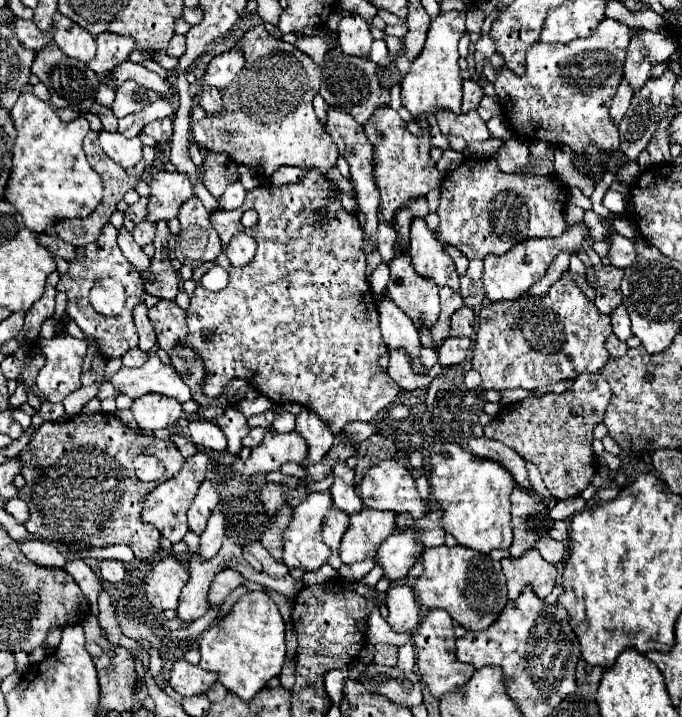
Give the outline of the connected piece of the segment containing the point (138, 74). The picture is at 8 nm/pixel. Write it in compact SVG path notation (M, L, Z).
M131 60L121 62L117 68L113 68L113 70L107 74L107 78L109 78L111 82L115 82L115 86L121 86L125 80L135 80L137 84L155 90L159 96L171 96L171 94L173 94L173 92L171 92L171 84L169 84L167 80L159 78L155 72L147 70L147 68L141 66L141 64L135 64L135 62L131 62Z

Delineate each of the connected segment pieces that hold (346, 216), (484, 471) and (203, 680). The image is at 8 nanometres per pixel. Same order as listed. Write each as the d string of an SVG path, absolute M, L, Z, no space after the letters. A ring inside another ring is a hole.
M317 168L309 170L305 174L305 178L297 184L285 184L285 186L273 186L273 184L263 184L263 186L257 186L255 190L249 190L247 192L247 198L241 206L241 212L247 212L247 210L257 210L259 214L259 220L255 226L247 228L245 232L249 236L255 238L257 242L257 256L247 264L247 266L241 266L241 268L235 268L225 250L227 250L227 244L229 240L233 238L233 234L237 232L237 212L231 210L213 210L211 214L211 222L213 222L213 228L217 230L219 238L221 238L221 244L223 244L223 250L221 254L209 262L209 264L203 264L199 268L193 270L193 280L197 282L197 288L195 292L191 294L191 306L187 310L187 324L189 324L189 334L187 334L187 344L203 358L205 362L205 370L207 370L207 380L205 380L205 394L211 396L211 398L219 398L223 396L225 388L229 386L231 380L245 380L249 382L249 386L253 390L257 390L259 394L263 394L265 398L269 398L273 404L291 404L291 402L297 402L309 410L313 410L317 416L321 416L333 434L339 434L343 430L345 424L349 422L355 422L355 420L361 420L361 422L369 422L375 418L375 414L383 408L389 408L397 394L399 394L399 386L387 376L387 372L381 372L383 368L379 366L379 358L387 352L385 348L385 342L381 338L381 330L379 330L379 324L377 324L377 304L375 304L375 298L373 298L373 292L369 288L369 282L367 282L367 276L365 276L365 256L361 252L361 238L363 238L363 230L361 230L361 224L357 220L355 214L349 214L343 206L341 206L341 200L339 200L339 186L329 180L327 176L321 176L321 172L317 172ZM213 266L223 266L227 272L229 272L229 284L221 290L221 292L211 292L211 290L205 290L199 280L201 276L213 268Z
M437 442L437 444L433 444L431 454L429 454L429 482L431 482L431 490L433 490L435 500L439 502L441 510L445 512L443 528L445 528L445 532L455 536L457 544L473 548L483 554L489 554L495 548L507 550L511 546L513 532L511 532L509 496L513 492L513 486L517 486L517 484L513 484L513 478L509 476L507 468L501 468L501 464L497 464L495 460L477 458L455 442Z
M183 658L177 660L171 668L171 678L169 684L173 686L175 692L187 692L189 698L199 696L199 694L207 694L209 688L217 682L217 674L215 672L207 672L199 666L191 666L187 664Z

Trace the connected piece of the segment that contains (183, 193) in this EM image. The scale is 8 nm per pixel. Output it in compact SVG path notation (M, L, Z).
M161 170L151 178L149 194L149 220L171 220L177 216L181 204L193 198L193 186L189 174Z

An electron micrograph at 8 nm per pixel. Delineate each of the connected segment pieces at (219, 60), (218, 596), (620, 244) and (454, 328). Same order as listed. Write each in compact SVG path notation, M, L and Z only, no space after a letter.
M231 48L229 52L223 52L223 54L217 54L209 62L209 68L207 68L201 84L203 86L213 86L217 90L223 90L233 82L233 78L243 68L243 64L245 64L243 54L237 48Z
M225 568L223 572L219 572L211 584L211 590L209 590L209 604L215 606L215 604L223 604L223 600L239 586L243 586L243 574L233 570L233 568Z
M613 234L613 238L611 238L611 250L609 250L607 258L617 268L627 268L629 264L633 264L633 260L637 258L633 240L629 240L629 238L621 236L621 234Z
M467 306L453 312L449 336L473 336L473 332L475 332L475 312Z

